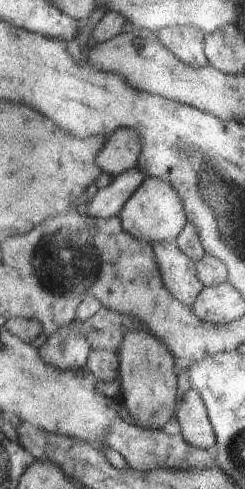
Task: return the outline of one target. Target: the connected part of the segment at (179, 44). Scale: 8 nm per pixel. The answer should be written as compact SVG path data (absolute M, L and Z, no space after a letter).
M194 25L188 27L166 27L159 33L162 43L182 59L194 67L206 67L210 64L206 53L206 33Z

